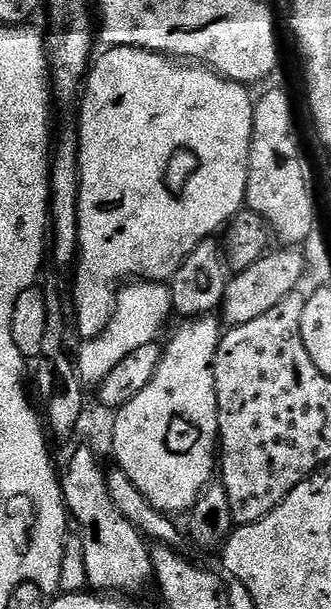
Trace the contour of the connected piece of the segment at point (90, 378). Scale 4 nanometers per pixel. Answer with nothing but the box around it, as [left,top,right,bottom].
[74,280,173,386]

